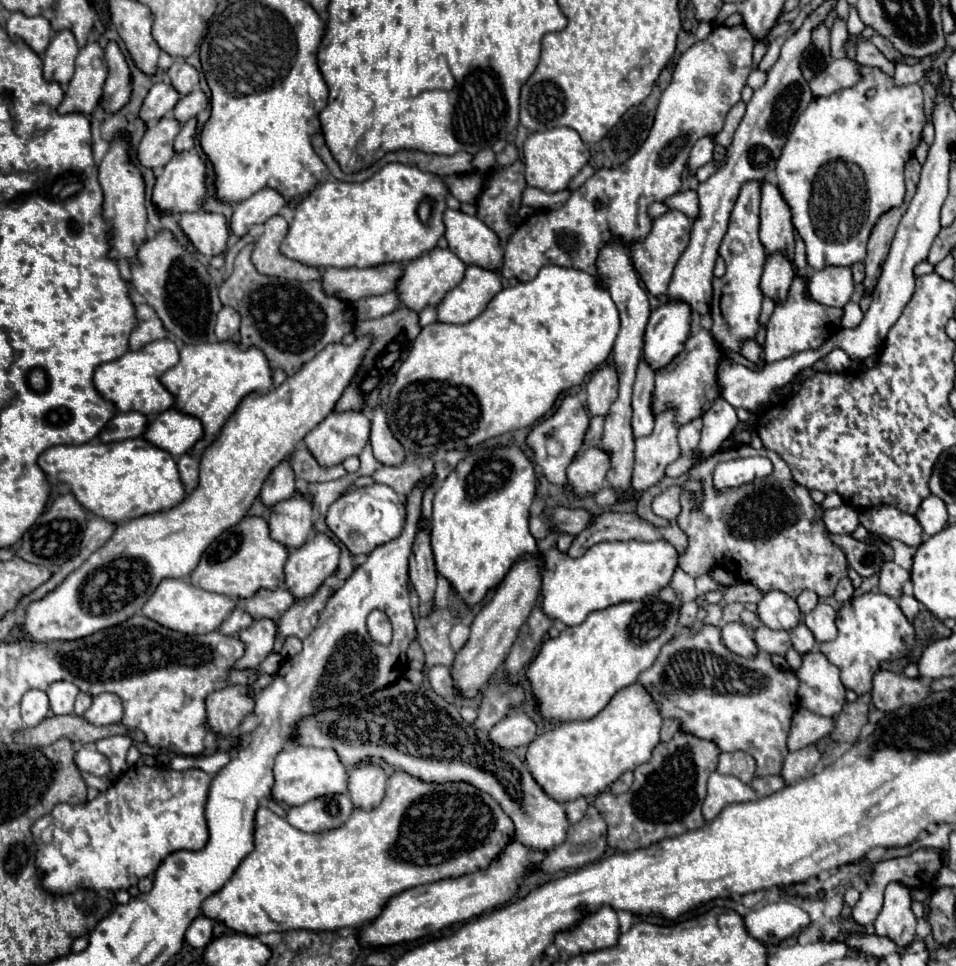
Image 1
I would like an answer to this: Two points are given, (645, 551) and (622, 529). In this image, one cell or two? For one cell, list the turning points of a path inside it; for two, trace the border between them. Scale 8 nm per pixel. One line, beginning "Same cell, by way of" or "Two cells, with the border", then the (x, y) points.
Two cells, with the border (576, 558), (580, 558), (593, 545), (600, 542), (627, 542), (630, 540), (644, 542), (664, 540), (664, 542), (672, 544), (680, 556)

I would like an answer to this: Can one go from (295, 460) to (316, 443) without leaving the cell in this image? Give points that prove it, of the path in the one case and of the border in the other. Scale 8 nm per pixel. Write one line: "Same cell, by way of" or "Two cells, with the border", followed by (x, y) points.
Two cells, with the border (302, 445), (305, 446), (312, 453), (312, 456), (314, 456), (314, 458), (318, 461), (318, 464), (322, 468), (328, 469), (332, 466), (342, 464)

